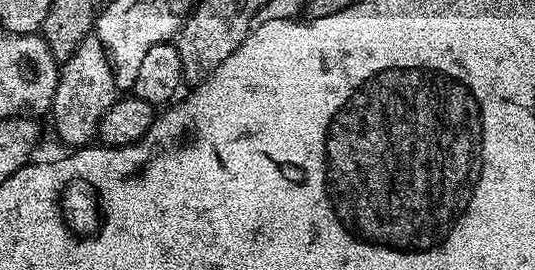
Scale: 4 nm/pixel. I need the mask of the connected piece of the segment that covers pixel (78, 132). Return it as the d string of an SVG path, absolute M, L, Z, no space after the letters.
M89 34L60 64L60 77L52 99L50 117L56 127L56 136L69 149L75 150L91 145L97 139L100 119L112 103L118 99L116 82L112 74L112 62L96 35Z

